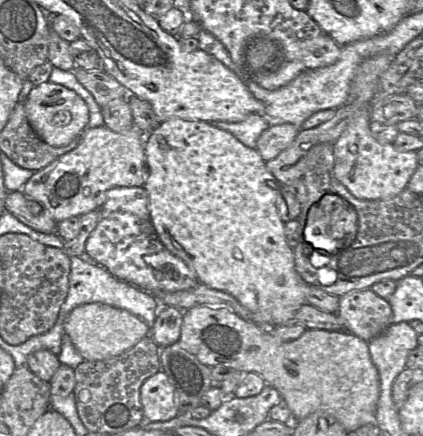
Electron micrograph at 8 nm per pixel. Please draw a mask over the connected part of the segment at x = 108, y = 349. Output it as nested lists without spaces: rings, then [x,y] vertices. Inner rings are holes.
[[[89,303],[74,308],[65,321],[64,329],[85,361],[109,359],[134,347],[144,337],[151,335],[148,325],[137,316],[127,310],[103,303]]]

